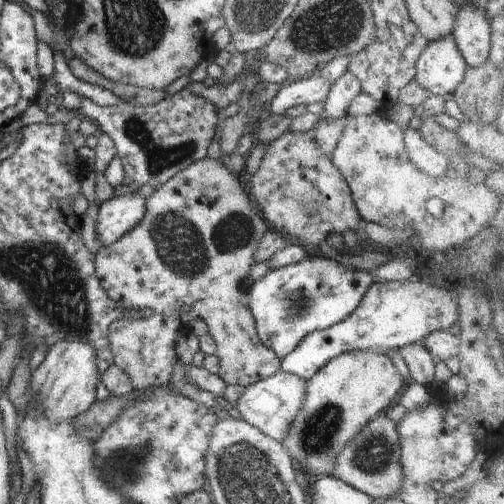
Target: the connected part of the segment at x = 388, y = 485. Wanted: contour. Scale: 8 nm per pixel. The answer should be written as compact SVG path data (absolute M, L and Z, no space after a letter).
M384 414L370 420L360 430L360 434L356 434L356 438L338 454L332 476L360 492L365 492L372 499L384 498L397 501L404 476L400 466L400 438L396 423Z

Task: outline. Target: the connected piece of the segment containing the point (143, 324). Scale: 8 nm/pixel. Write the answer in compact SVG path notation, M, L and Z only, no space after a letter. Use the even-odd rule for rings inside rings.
M206 156L175 174L146 199L146 214L138 226L114 244L99 248L93 261L100 286L112 300L124 306L124 310L146 311L144 318L124 314L110 324L108 333L113 364L126 372L134 389L169 384L173 367L179 361L176 342L191 332L190 322L198 318L206 323L208 333L216 342L217 374L227 385L247 387L280 370L281 359L258 338L255 318L239 286L248 278L252 266L258 264L256 250L269 228L246 194L241 177L234 176L219 159Z

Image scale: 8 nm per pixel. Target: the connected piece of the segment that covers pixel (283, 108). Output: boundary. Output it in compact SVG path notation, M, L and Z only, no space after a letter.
M319 73L302 78L295 79L288 86L284 86L278 91L278 94L272 99L270 106L271 114L276 116L286 115L288 108L304 104L314 104L314 102L323 102L330 92L331 84Z

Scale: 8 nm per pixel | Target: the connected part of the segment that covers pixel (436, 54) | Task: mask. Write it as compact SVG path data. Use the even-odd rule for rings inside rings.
M450 34L426 44L415 64L415 81L429 95L449 98L462 82L466 68L467 62Z

